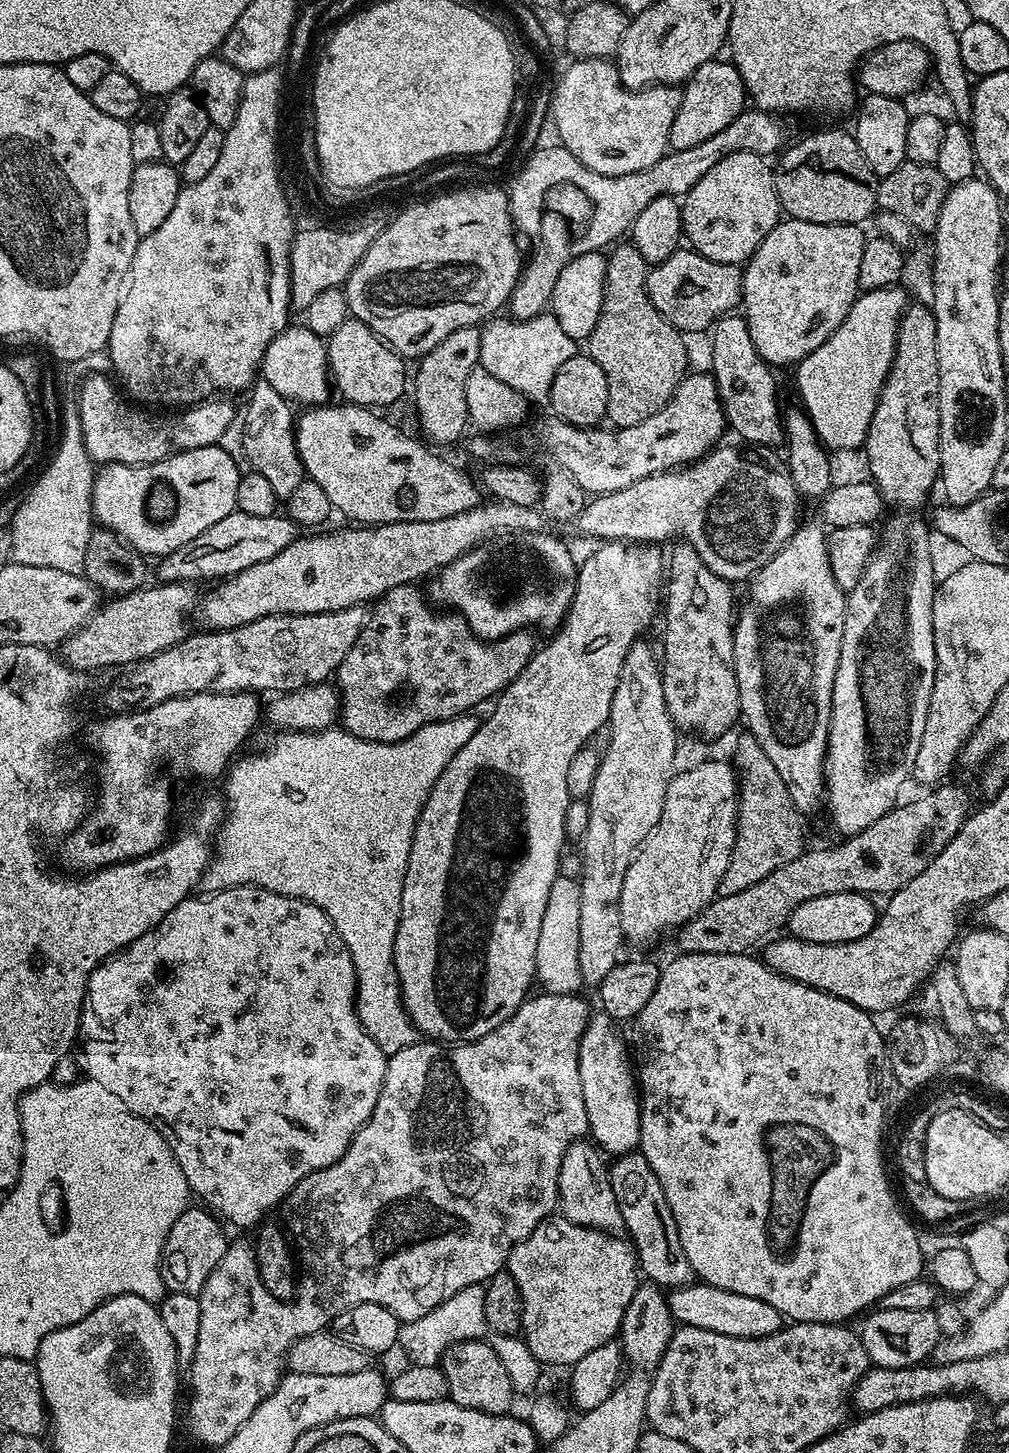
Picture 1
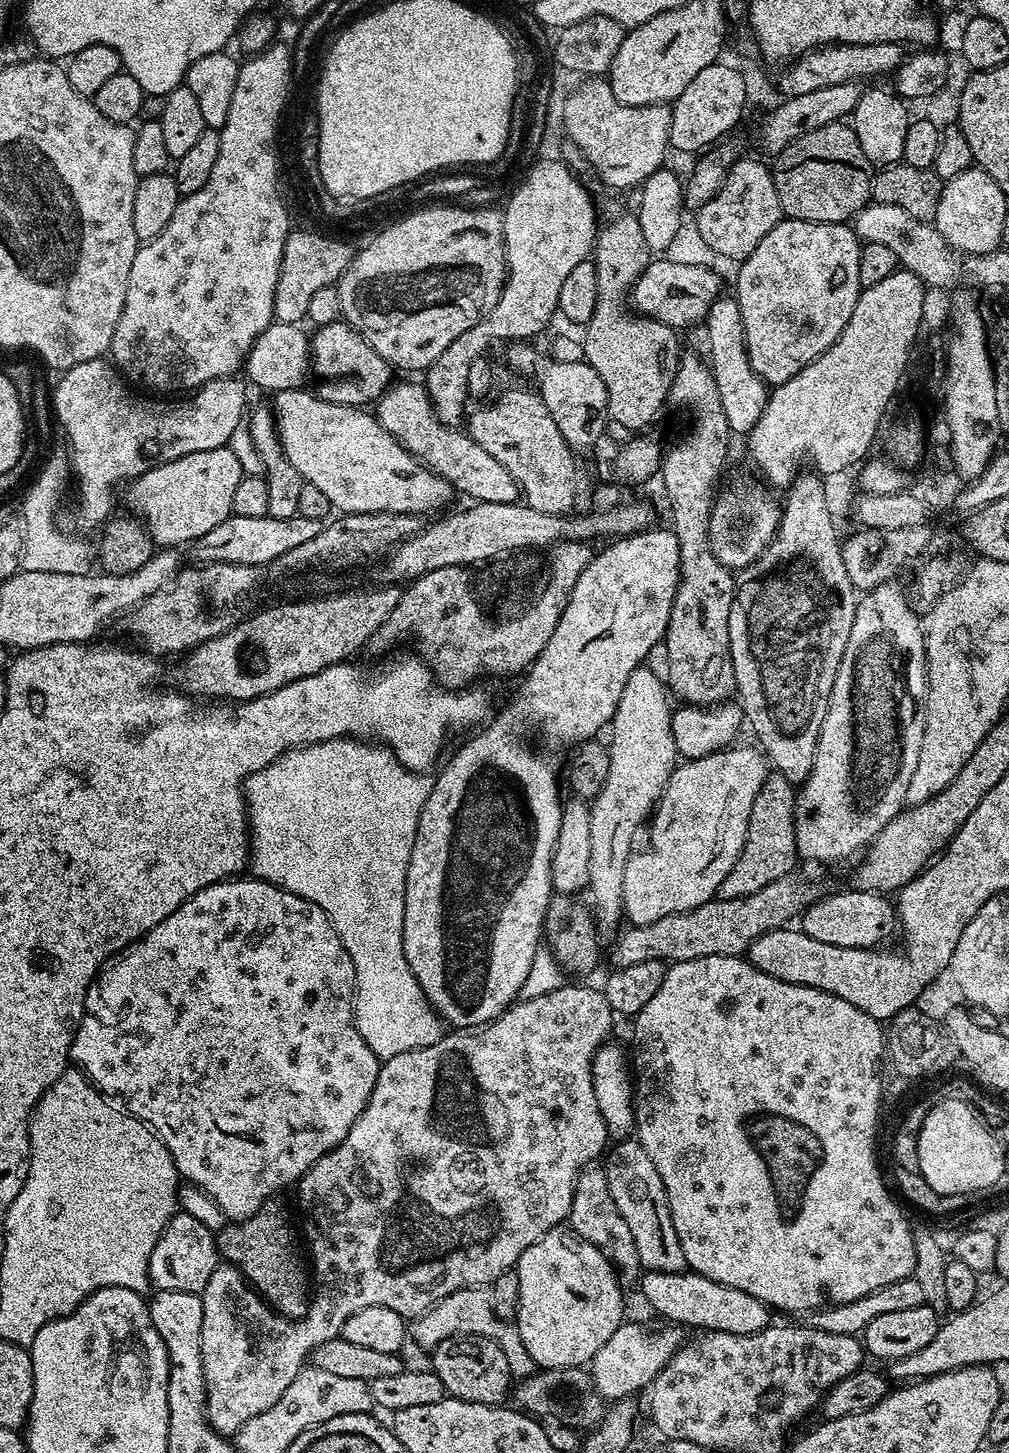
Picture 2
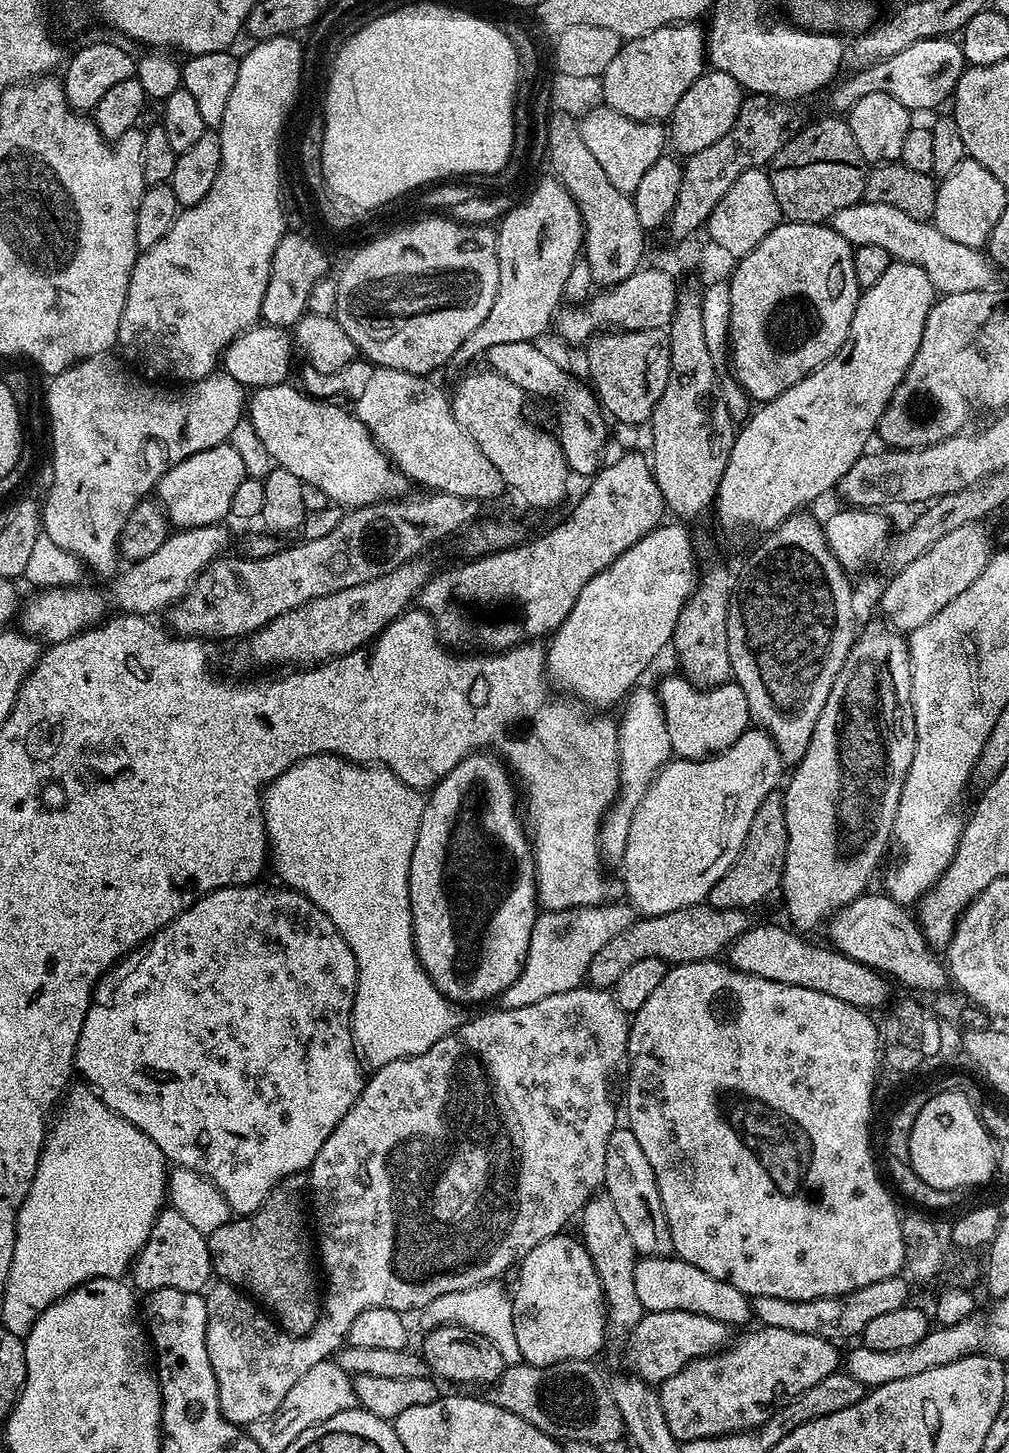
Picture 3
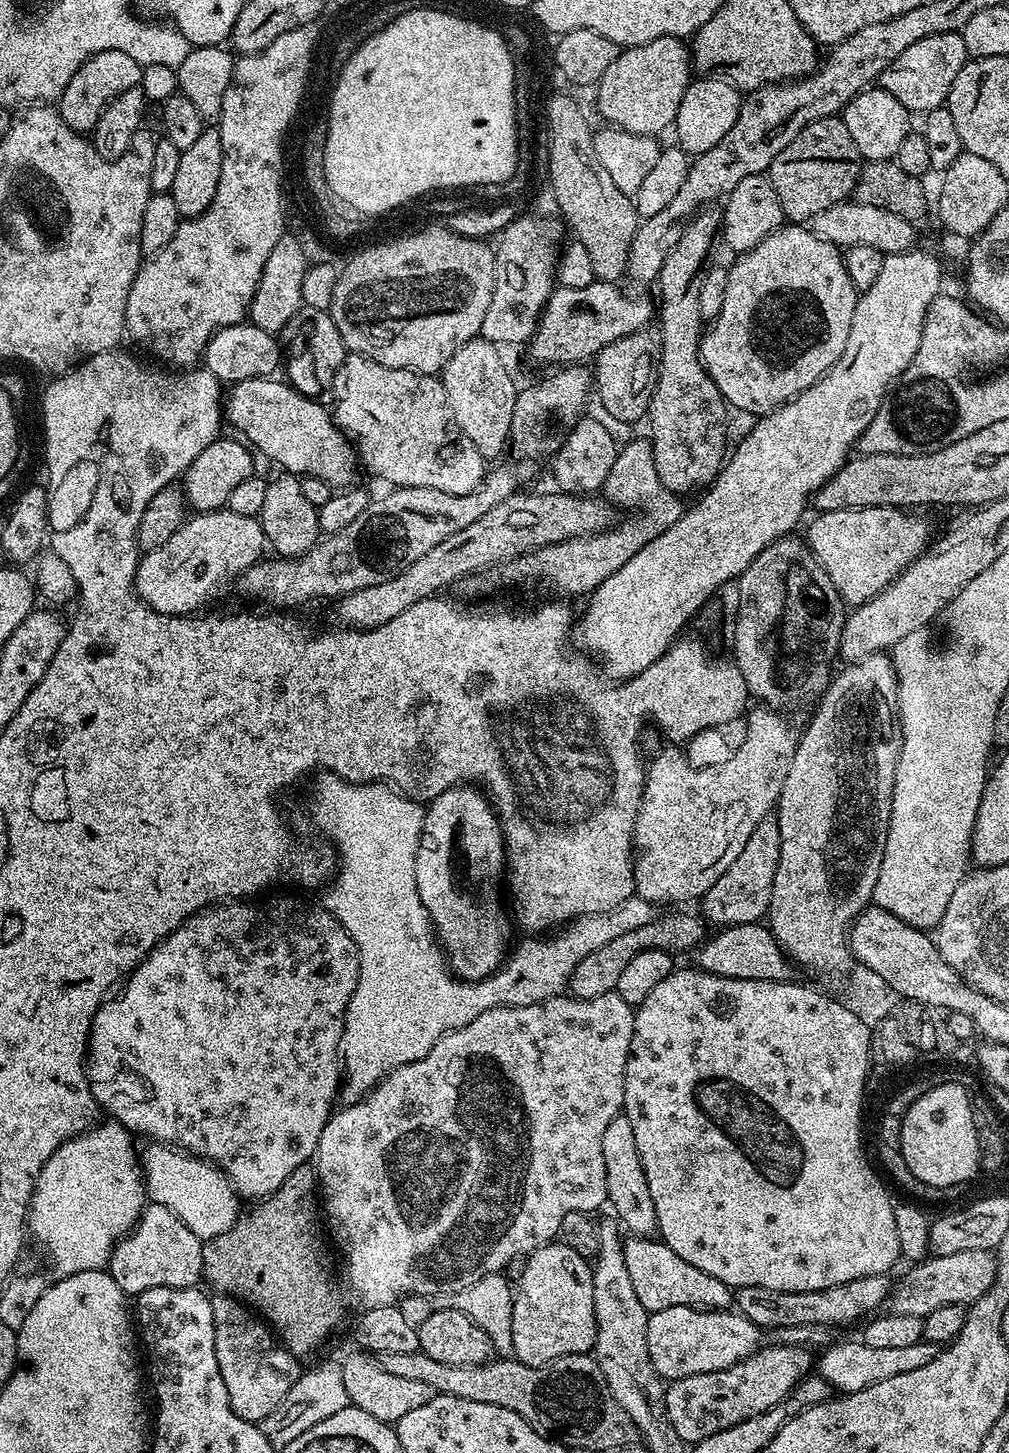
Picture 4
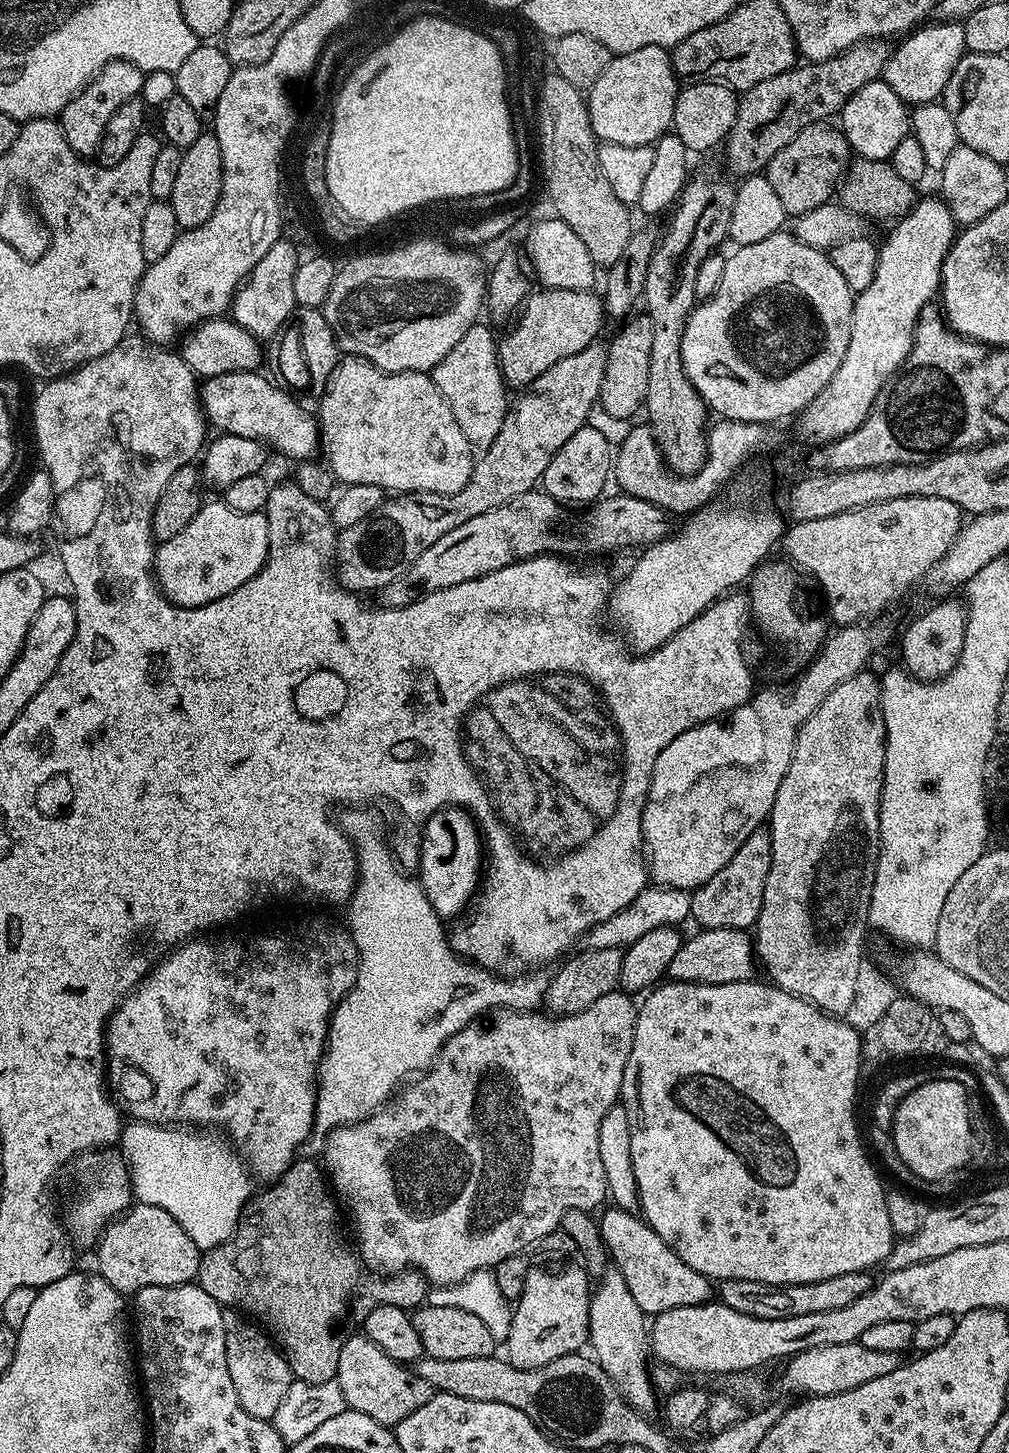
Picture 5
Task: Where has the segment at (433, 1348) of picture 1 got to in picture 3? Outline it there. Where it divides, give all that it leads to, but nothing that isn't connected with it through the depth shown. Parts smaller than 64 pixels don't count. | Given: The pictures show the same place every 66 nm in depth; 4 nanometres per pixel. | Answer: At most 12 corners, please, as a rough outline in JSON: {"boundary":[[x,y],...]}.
{"boundary":[[487,1280],[419,1309],[421,1333],[457,1324],[521,1363],[509,1289]]}

